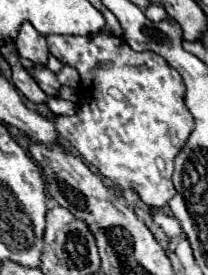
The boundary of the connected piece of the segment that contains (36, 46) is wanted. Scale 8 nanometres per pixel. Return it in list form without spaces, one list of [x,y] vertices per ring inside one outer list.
[[[24,23],[18,39],[16,39],[16,49],[18,55],[24,59],[30,59],[32,63],[46,63],[48,61],[48,45],[46,45],[46,37],[40,35],[30,23]]]

